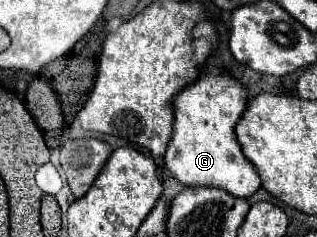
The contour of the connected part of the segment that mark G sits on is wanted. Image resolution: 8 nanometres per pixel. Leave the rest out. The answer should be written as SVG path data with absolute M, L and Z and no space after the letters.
M211 66L201 68L197 80L185 86L173 98L173 134L165 152L165 168L185 186L215 186L227 190L237 198L247 198L253 192L257 192L261 180L255 172L255 166L243 156L235 136L235 126L245 110L247 110L247 90L235 76L231 76L223 68L219 70Z

